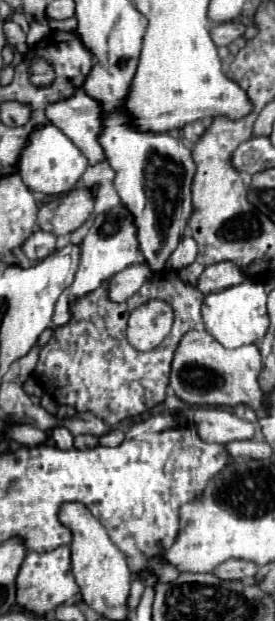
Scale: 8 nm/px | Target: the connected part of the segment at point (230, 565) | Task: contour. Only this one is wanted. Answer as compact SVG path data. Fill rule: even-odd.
M227 560L219 564L213 574L221 580L241 580L245 576L255 576L257 566L253 562L243 562L243 560Z

